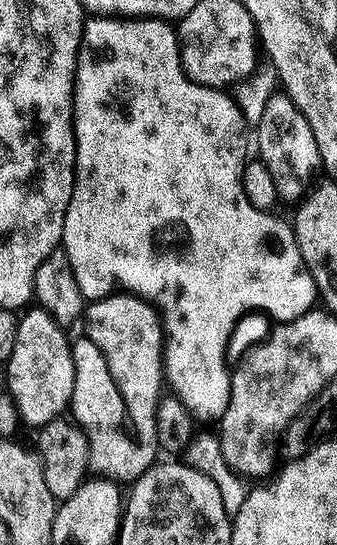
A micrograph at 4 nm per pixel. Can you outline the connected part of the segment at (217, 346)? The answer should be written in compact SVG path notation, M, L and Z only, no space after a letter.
M91 18L83 26L83 44L91 47L99 56L83 54L75 63L75 189L65 210L61 250L69 258L69 266L77 278L77 286L84 301L94 302L120 292L140 296L157 309L163 321L163 334L167 339L166 383L175 387L172 388L173 395L183 401L196 421L218 422L222 420L231 397L231 372L223 372L223 347L230 342L235 323L254 308L259 312L268 312L275 322L292 320L312 311L317 304L315 283L310 272L304 269L301 250L295 247L294 227L288 221L286 224L285 221L278 220L271 212L256 212L255 207L247 203L245 190L241 186L241 175L248 159L246 132L249 131L249 125L226 91L195 84L184 74L176 29L168 21L154 18Z

